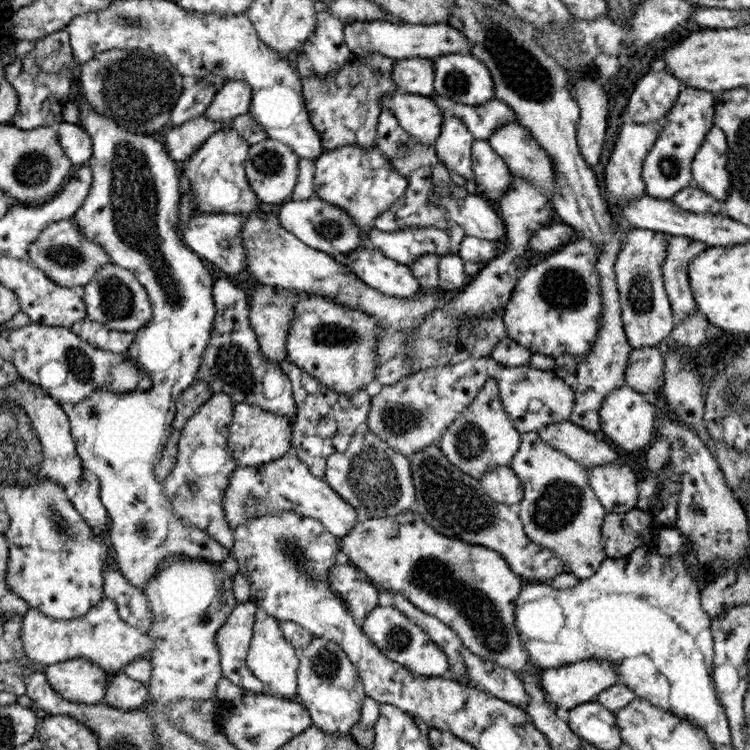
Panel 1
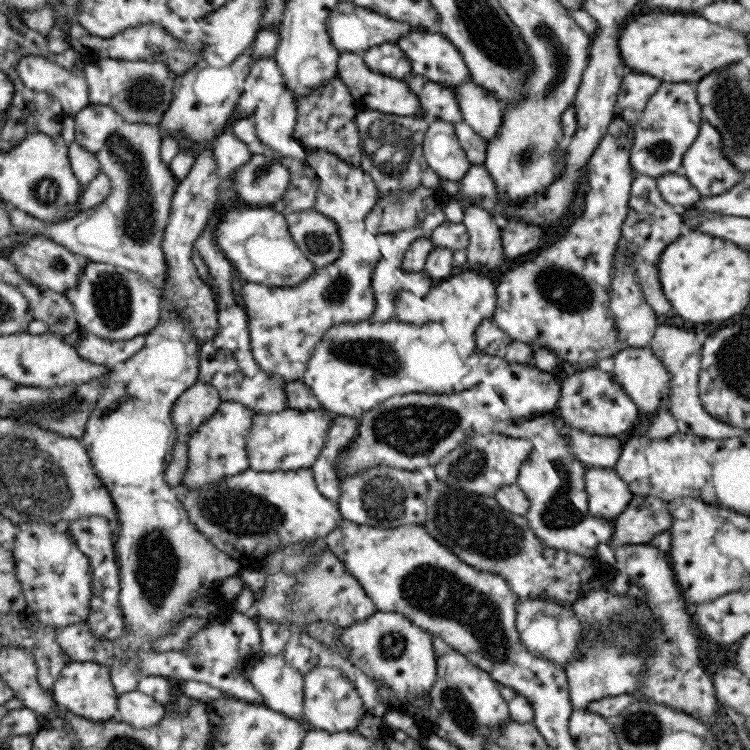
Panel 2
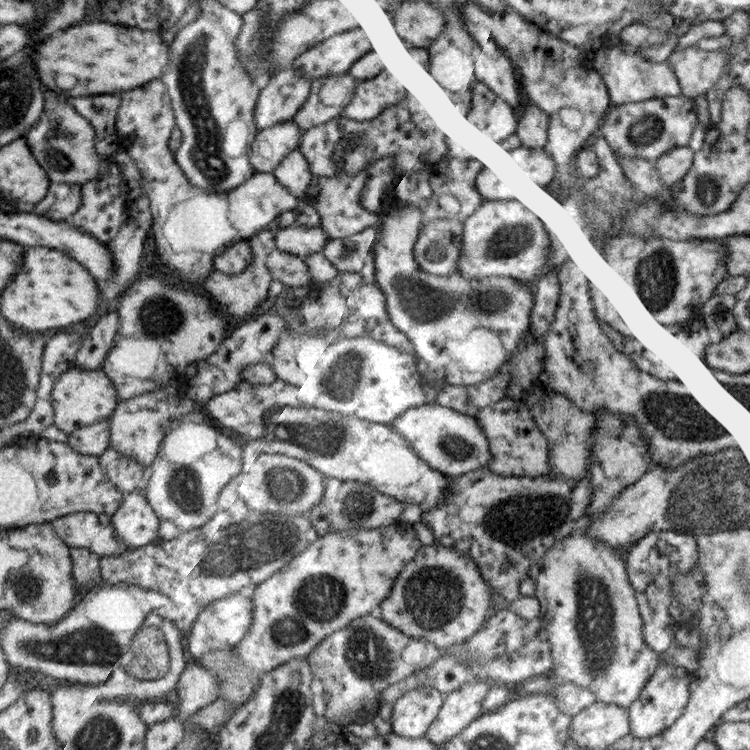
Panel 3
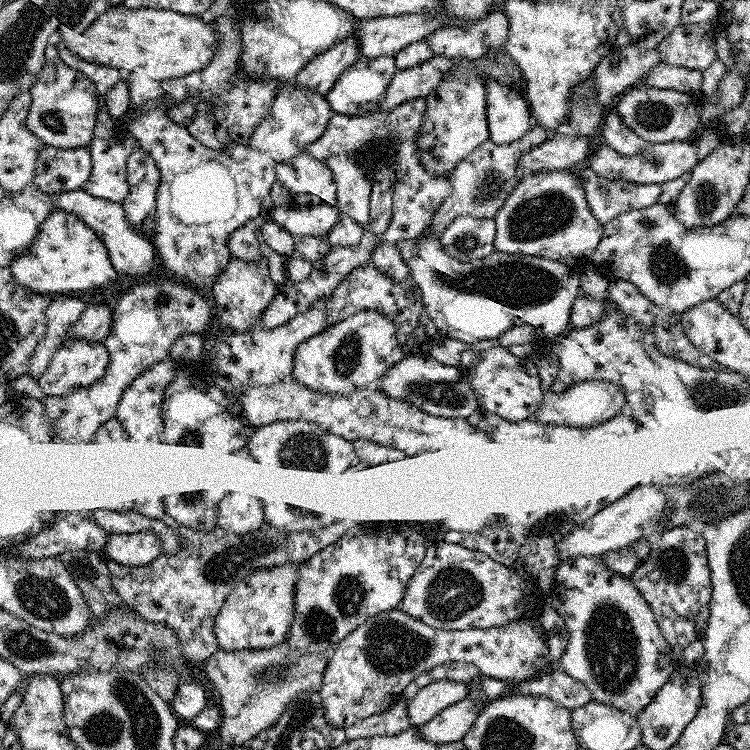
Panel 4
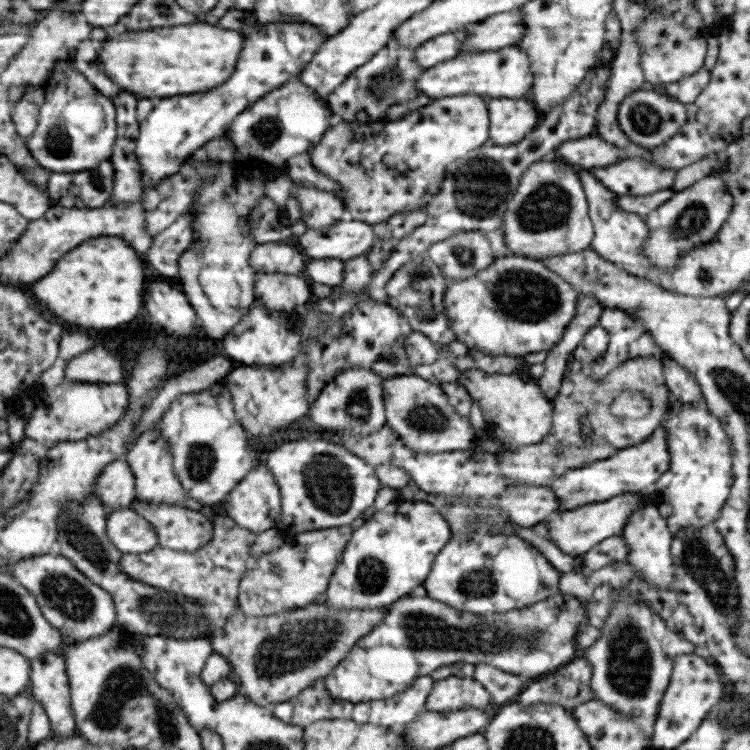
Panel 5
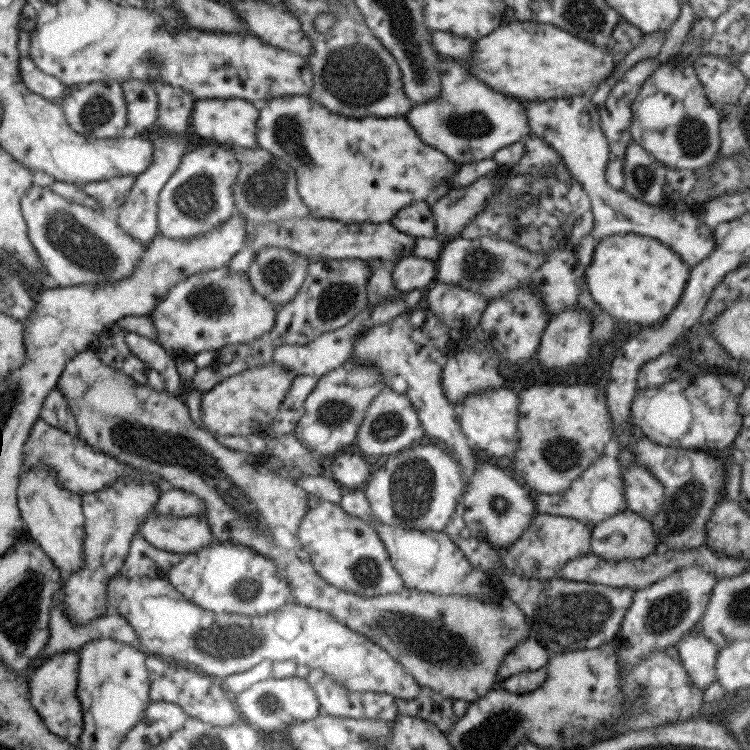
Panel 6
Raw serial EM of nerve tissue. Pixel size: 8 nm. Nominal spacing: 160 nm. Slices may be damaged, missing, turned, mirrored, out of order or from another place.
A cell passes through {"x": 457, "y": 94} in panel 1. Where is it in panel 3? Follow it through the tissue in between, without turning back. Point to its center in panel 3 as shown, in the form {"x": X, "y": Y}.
{"x": 335, "y": 56}

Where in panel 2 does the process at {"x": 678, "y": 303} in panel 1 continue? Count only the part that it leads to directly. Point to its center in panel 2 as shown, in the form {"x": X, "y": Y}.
{"x": 650, "y": 223}

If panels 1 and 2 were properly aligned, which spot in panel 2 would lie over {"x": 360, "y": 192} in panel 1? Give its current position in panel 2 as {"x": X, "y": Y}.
{"x": 352, "y": 181}

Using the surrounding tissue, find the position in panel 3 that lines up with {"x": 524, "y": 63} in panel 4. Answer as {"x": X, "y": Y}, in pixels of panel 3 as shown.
{"x": 518, "y": 69}

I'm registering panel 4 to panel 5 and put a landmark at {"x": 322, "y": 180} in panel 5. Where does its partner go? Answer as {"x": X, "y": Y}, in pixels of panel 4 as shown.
{"x": 332, "y": 172}

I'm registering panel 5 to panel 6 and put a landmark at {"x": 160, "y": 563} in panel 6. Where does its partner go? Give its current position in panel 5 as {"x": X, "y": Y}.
{"x": 589, "y": 563}

